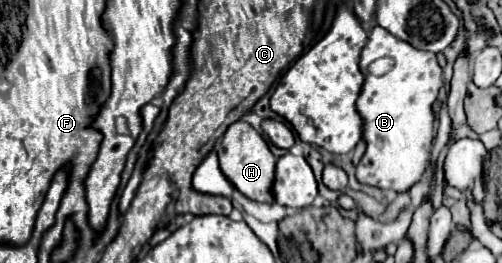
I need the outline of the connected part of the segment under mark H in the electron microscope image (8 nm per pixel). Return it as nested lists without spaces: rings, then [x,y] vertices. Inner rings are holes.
[[[236,121],[232,123],[226,133],[222,135],[218,147],[216,147],[218,159],[220,159],[220,167],[222,173],[226,175],[226,179],[248,199],[258,201],[258,203],[276,203],[274,199],[274,175],[276,175],[276,157],[270,153],[266,141],[262,139],[262,135],[246,121]]]

